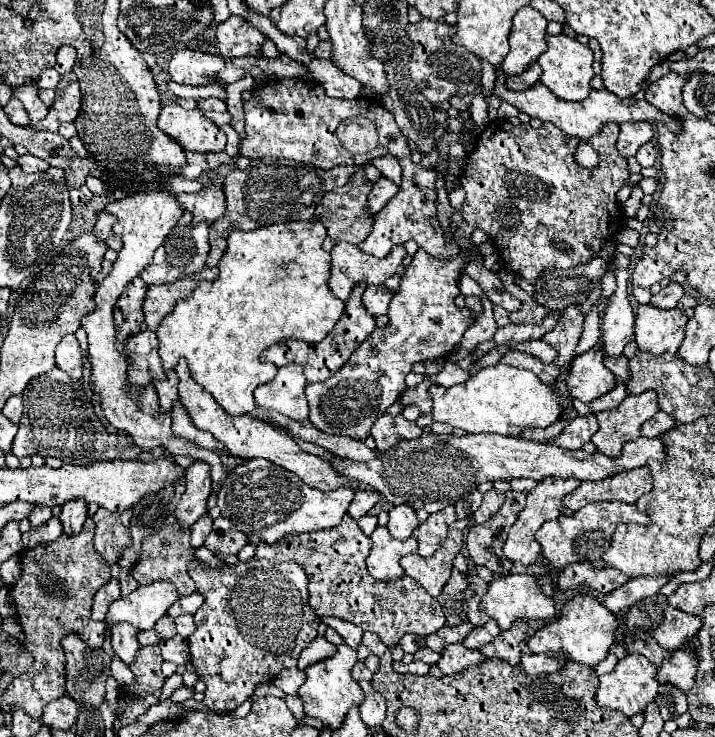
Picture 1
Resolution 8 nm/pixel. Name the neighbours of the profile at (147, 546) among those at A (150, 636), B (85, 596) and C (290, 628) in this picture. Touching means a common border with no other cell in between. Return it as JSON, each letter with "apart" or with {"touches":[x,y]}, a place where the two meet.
{"A":"apart","B":"apart","C":{"touches":[190,576]}}

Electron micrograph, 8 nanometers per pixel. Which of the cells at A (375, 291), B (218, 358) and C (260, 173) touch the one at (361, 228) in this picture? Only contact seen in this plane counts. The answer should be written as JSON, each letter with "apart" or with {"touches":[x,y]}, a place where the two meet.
{"A":"apart","B":{"touches":[325,234]},"C":{"touches":[333,189]}}

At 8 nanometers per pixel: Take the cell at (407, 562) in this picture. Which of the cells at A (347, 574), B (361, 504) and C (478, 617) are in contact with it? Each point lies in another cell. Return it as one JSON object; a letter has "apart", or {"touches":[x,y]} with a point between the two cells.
{"A":{"touches":[420,585]},"B":"apart","C":"apart"}

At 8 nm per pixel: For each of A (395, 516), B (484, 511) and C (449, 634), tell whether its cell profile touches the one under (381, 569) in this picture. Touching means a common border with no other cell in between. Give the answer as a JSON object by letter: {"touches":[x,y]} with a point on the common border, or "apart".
{"A":{"touches":[394,536]},"B":"apart","C":"apart"}

